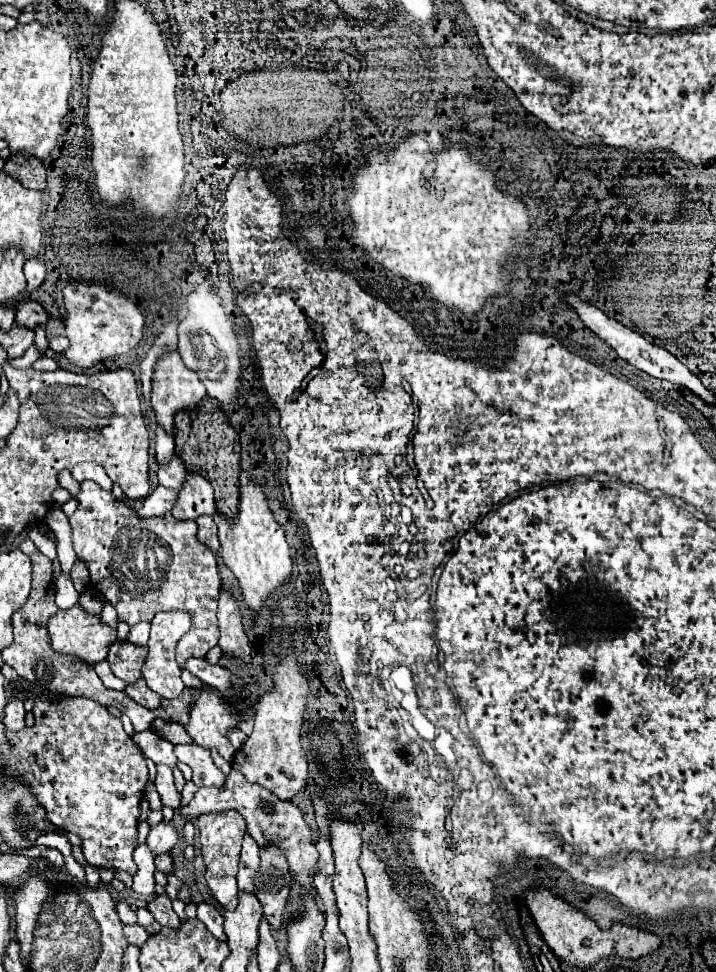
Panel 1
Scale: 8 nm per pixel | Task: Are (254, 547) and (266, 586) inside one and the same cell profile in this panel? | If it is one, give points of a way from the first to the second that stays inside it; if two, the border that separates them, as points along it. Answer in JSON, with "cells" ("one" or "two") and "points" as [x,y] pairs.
{"cells":"one","points":[[254,568]]}

